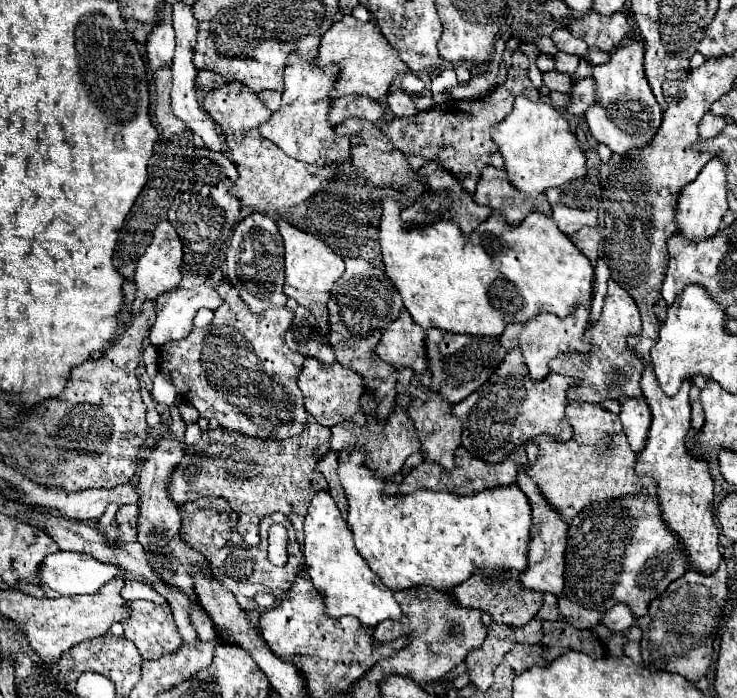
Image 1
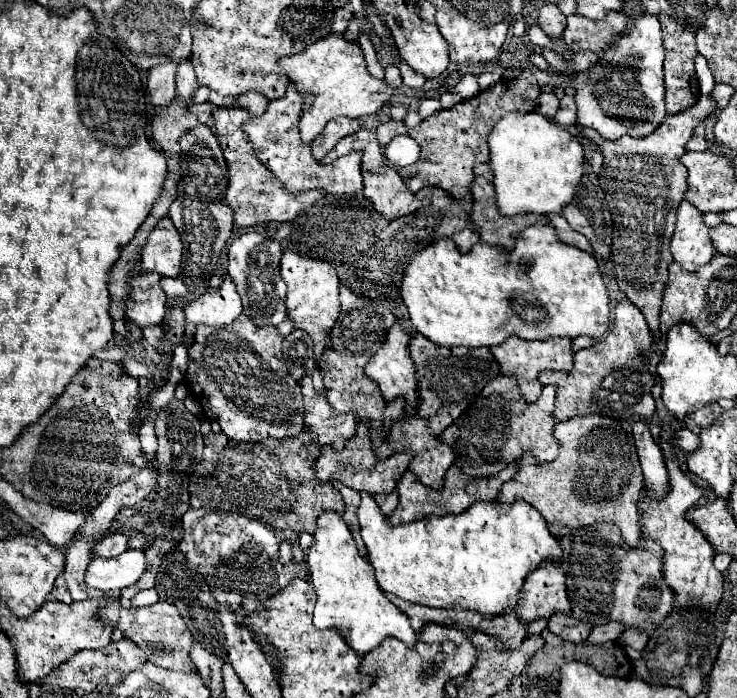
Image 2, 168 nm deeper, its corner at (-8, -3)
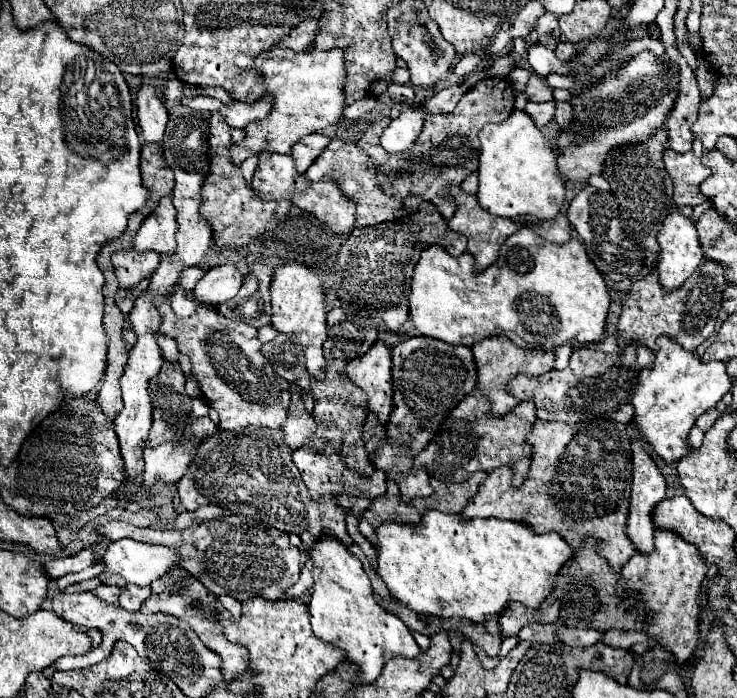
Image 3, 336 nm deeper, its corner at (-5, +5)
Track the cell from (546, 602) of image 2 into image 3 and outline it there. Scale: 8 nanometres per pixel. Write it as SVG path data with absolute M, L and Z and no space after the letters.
M512 602L506 606L500 614L500 636L516 636L524 626L532 622L542 622L542 624L554 624L560 614L560 604L556 602L554 606L548 606L544 610L530 610L522 606L520 602Z

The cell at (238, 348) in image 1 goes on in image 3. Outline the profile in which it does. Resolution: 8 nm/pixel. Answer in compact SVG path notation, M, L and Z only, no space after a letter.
M158 302L158 310L162 310L162 334L174 338L178 350L190 358L192 374L200 384L206 404L220 412L222 430L282 426L290 404L290 384L276 376L268 360L262 356L262 342L256 338L256 328L228 320L214 308L202 304L190 318L178 318L172 312L170 302Z

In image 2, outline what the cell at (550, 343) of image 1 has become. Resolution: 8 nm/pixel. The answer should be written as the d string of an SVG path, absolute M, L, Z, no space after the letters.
M511 336L509 340L505 340L499 346L493 346L493 356L497 358L497 362L501 364L501 372L503 374L513 374L519 384L521 384L521 392L525 396L527 402L535 402L543 390L543 384L539 382L539 372L543 370L563 370L569 372L573 368L573 348L571 348L569 338L547 338L547 340L523 340L523 338L515 338Z

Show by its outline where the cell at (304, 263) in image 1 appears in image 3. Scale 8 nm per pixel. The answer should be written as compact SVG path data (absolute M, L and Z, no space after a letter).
M288 262L276 268L270 284L270 298L272 298L272 326L280 334L290 336L304 348L306 356L306 370L312 378L322 378L326 362L322 356L322 344L326 340L326 294L322 290L322 280L316 272L308 270L302 264Z

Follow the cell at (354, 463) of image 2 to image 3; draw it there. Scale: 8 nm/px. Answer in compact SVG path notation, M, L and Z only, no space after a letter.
M298 448L292 452L292 460L296 468L302 474L302 480L310 492L310 498L320 498L320 496L364 496L364 498L376 498L386 492L386 474L382 470L376 470L370 478L360 478L354 470L350 470L342 456L338 452L310 452L306 448Z

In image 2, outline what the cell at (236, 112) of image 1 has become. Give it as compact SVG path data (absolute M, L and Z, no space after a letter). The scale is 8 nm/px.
M241 106L233 108L213 108L213 122L215 122L215 134L219 138L219 146L223 148L227 168L229 168L229 188L225 192L225 202L235 212L235 228L247 230L249 226L257 226L263 222L287 222L293 220L301 210L309 208L311 204L319 202L325 194L321 190L307 190L305 194L289 194L265 166L261 166L253 142L245 138L243 124L249 122L251 112Z

